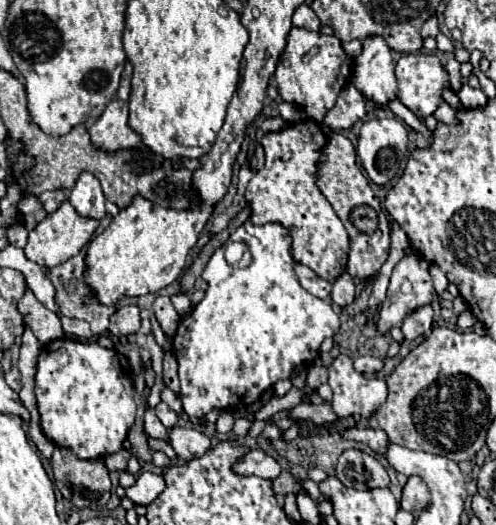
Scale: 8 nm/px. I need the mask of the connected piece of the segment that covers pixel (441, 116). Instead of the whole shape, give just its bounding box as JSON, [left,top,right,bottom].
[433,101,457,123]

